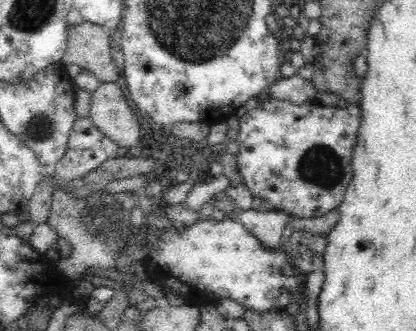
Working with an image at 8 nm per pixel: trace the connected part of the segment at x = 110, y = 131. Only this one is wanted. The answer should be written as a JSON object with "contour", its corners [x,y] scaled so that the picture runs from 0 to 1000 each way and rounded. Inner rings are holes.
{"contour":[[[274,248],[243,251],[233,272],[219,281],[212,353],[219,375],[257,417],[264,417],[284,444],[296,441],[315,450],[332,435],[341,399],[325,335],[313,329],[291,269]]]}

